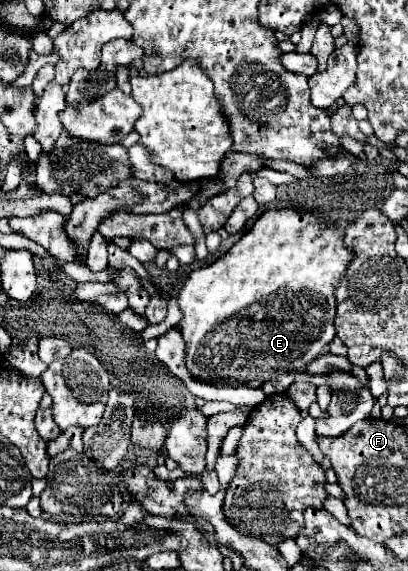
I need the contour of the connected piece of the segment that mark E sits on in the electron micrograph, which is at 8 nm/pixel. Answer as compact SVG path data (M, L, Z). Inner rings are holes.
M268 209L226 255L208 267L194 269L178 295L184 313L180 331L186 341L186 357L194 377L218 387L266 387L264 383L270 381L270 377L304 369L314 361L336 337L334 289L354 259L354 251L344 243L344 235L342 227L324 225L318 213ZM225 337L242 337L242 345L236 345L240 341L225 341Z

